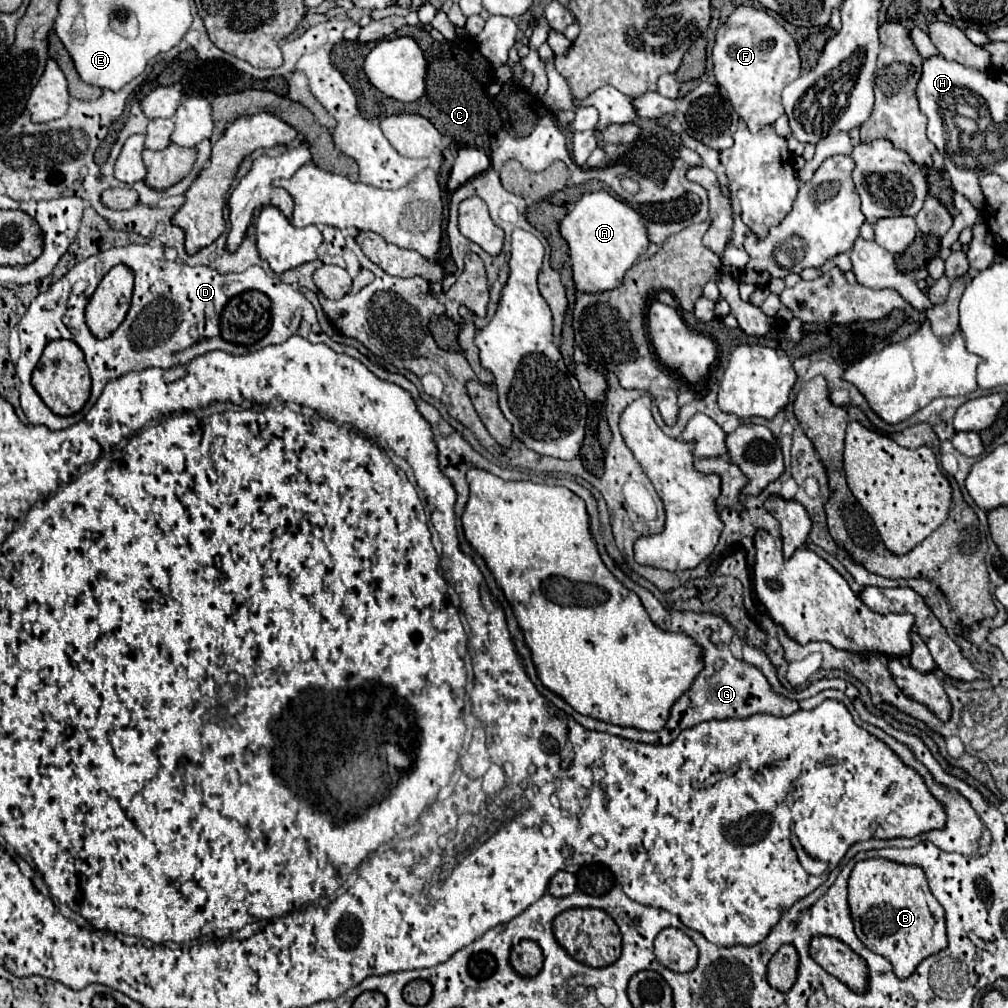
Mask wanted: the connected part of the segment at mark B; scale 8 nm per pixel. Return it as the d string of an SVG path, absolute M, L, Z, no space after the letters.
M865 859L853 867L847 889L855 935L867 949L885 957L899 979L909 977L925 957L947 947L943 907L929 891L921 867L901 865L889 859Z

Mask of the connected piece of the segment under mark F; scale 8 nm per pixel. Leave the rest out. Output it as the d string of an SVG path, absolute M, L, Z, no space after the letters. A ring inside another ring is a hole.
M739 3L729 19L717 29L711 59L717 85L725 89L731 105L751 133L773 125L785 113L781 93L799 77L801 59L795 39L765 9Z

